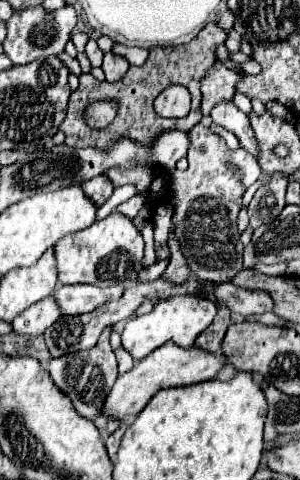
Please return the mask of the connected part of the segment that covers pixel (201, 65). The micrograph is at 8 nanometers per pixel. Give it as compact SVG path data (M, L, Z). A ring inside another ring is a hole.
M211 22L189 44L175 46L175 48L173 46L167 46L167 48L153 46L153 48L149 48L147 62L143 66L131 66L129 72L117 82L107 82L107 80L99 82L91 74L81 74L79 76L79 88L75 92L71 92L69 106L67 106L67 116L59 126L67 136L65 144L75 146L75 148L87 148L87 146L107 148L107 146L113 144L113 138L117 138L117 136L129 136L129 138L135 138L135 140L151 140L155 136L155 132L159 132L159 130L167 130L167 128L189 130L189 128L193 128L193 124L197 124L201 120L201 108L199 108L199 104L201 104L201 90L199 90L201 88L201 78L217 62L215 50L217 50L219 44L225 44L225 40L227 40L227 32L223 28L219 28L217 22ZM169 84L183 84L193 96L191 112L185 118L161 118L153 110L153 100ZM105 98L119 100L117 118L107 128L89 130L89 126L81 118L83 108L89 102L105 100Z

